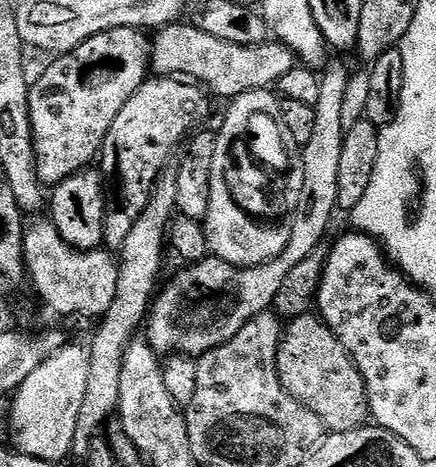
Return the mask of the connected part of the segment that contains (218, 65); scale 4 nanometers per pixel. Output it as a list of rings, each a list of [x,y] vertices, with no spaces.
[[[173,24],[164,27],[155,35],[152,42],[152,57],[150,66],[157,75],[171,76],[181,80],[191,80],[204,87],[209,95],[231,100],[242,96],[246,92],[266,90],[275,87],[290,72],[290,68],[297,65],[298,59],[283,43],[269,40],[257,46],[243,46],[242,44],[226,44],[226,40],[217,40],[214,36],[206,36],[195,24]]]

